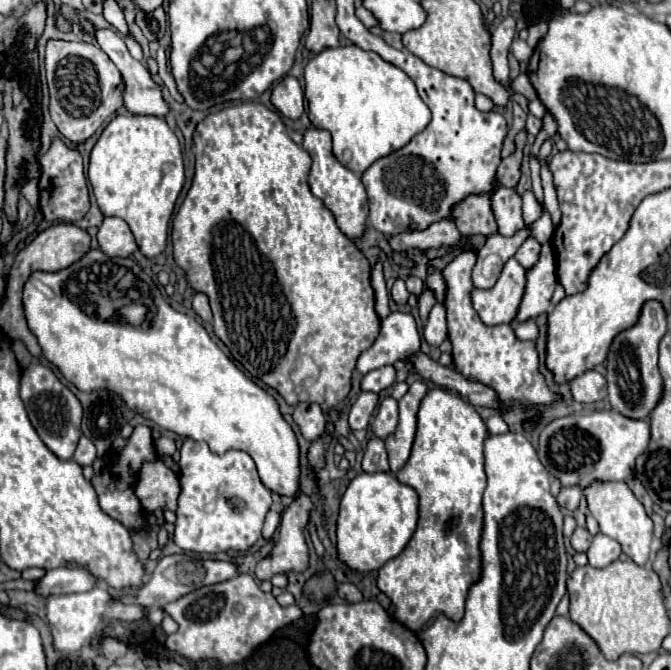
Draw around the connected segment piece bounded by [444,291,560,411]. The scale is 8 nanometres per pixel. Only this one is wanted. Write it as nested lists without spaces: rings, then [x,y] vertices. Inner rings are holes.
[[[446,291],[446,313],[448,313],[448,335],[452,341],[454,367],[470,381],[478,381],[494,389],[500,403],[500,411],[508,411],[512,401],[524,403],[528,407],[550,405],[560,399],[558,393],[550,391],[544,375],[538,371],[540,357],[534,341],[520,341],[514,335],[510,325],[488,327],[480,321],[478,313],[468,303],[454,303],[454,309],[448,309],[448,291]]]

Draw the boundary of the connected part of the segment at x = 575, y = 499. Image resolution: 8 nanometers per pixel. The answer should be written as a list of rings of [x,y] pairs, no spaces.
[[[574,485],[574,487],[562,487],[560,495],[558,495],[558,505],[560,507],[566,507],[568,511],[574,511],[578,507],[582,499],[582,491]]]

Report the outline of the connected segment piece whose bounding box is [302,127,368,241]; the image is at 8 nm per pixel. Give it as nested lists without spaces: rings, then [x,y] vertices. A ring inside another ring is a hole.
[[[310,127],[304,133],[302,147],[312,157],[312,169],[310,169],[310,177],[308,177],[310,191],[318,199],[322,199],[324,205],[334,213],[340,231],[348,239],[352,239],[352,241],[362,239],[364,237],[364,231],[366,231],[366,219],[368,219],[368,199],[366,199],[366,189],[364,189],[362,181],[360,181],[360,177],[354,171],[346,169],[344,165],[340,165],[336,161],[336,157],[332,155],[332,137],[330,137],[328,131]]]

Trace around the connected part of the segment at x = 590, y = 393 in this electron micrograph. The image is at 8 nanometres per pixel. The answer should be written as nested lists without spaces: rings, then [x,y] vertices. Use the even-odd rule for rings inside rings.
[[[586,371],[578,375],[570,387],[578,403],[596,403],[606,397],[606,379],[598,371]]]

